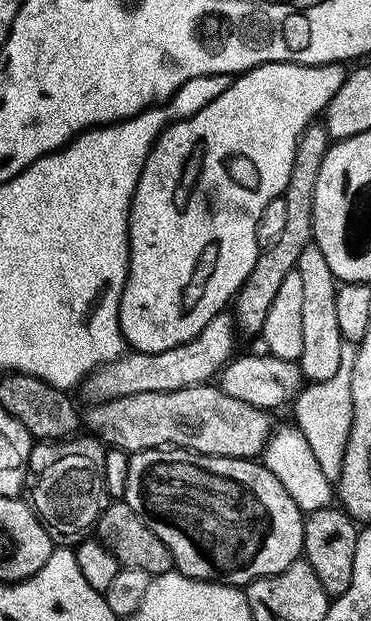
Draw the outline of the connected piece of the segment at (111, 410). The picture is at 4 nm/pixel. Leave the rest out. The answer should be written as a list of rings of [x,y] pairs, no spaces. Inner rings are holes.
[[[211,382],[157,394],[125,395],[124,398],[100,401],[89,407],[91,408],[87,412],[85,410],[81,418],[84,427],[104,445],[119,448],[128,454],[145,449],[175,447],[205,453],[207,456],[256,459],[264,453],[265,445],[273,432],[270,415],[266,411],[243,402],[239,398],[229,396],[220,388],[220,385]]]

